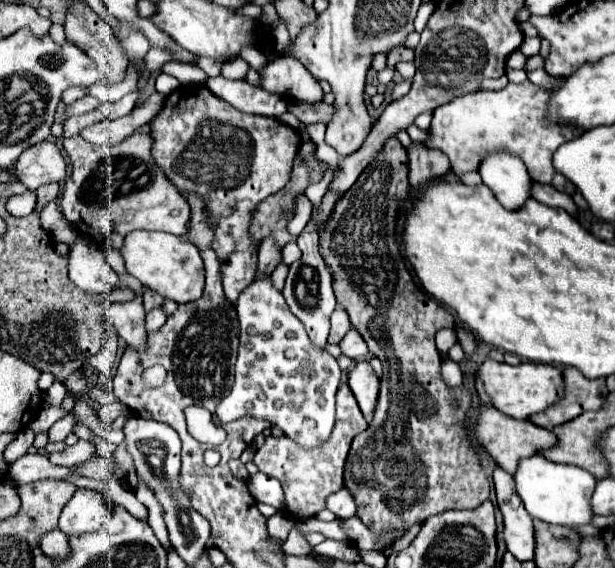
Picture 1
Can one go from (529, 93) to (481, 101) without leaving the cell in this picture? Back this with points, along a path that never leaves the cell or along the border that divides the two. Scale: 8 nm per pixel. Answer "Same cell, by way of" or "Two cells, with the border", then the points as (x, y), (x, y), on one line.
Same cell, by way of (494, 106)

